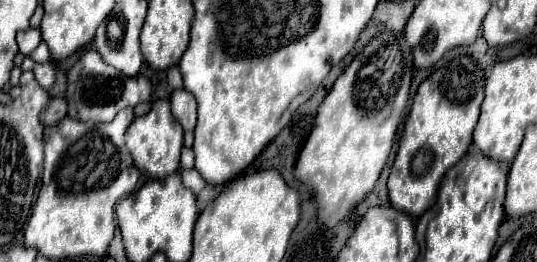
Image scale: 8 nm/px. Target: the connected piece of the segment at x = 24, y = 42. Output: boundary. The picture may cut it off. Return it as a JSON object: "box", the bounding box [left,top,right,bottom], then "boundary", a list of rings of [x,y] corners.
{"box":[17,27,41,55],"boundary":[[[29,27],[29,29],[17,33],[17,45],[19,45],[19,51],[23,55],[29,55],[39,43],[41,43],[41,31],[39,29]]]}

